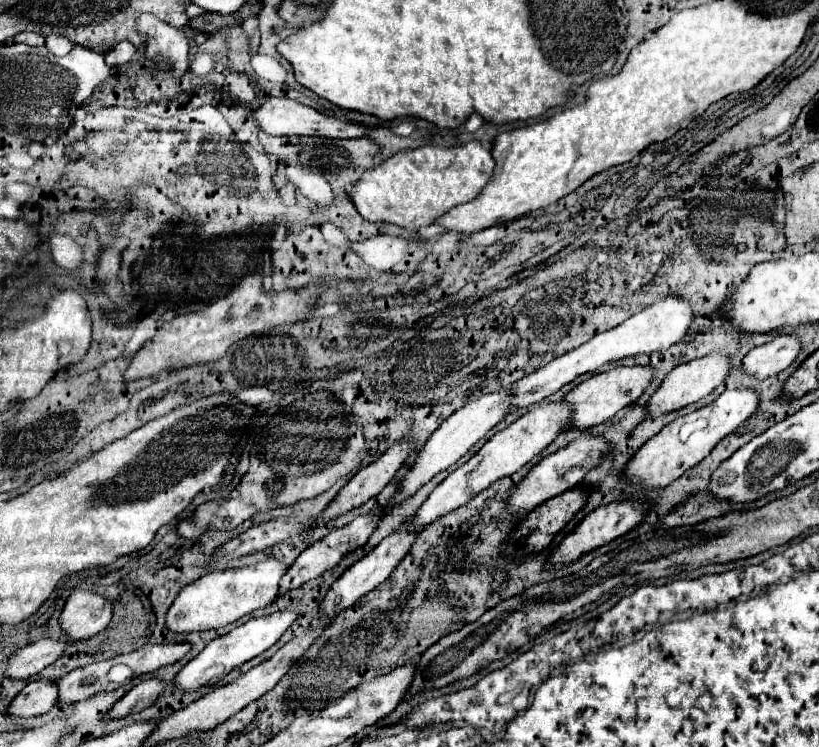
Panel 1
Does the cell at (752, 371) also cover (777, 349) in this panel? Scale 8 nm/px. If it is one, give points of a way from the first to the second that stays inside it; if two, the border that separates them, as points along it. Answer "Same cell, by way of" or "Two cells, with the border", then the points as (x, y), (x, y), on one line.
Same cell, by way of (758, 355)

